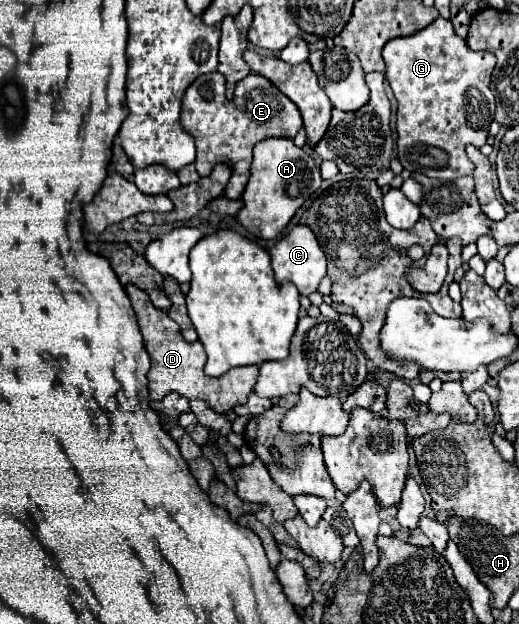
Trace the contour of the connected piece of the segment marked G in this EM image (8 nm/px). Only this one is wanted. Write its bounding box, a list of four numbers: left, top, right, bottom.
[382,19,496,181]

